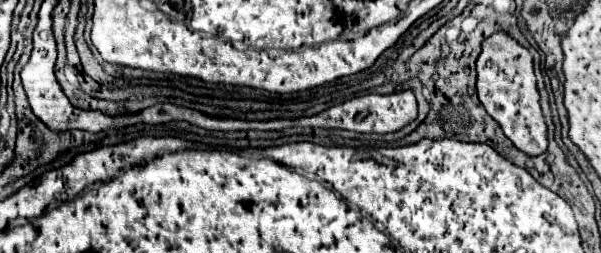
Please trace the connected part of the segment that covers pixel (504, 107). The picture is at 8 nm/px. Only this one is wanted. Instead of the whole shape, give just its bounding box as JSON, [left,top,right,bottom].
[477,33,547,155]

